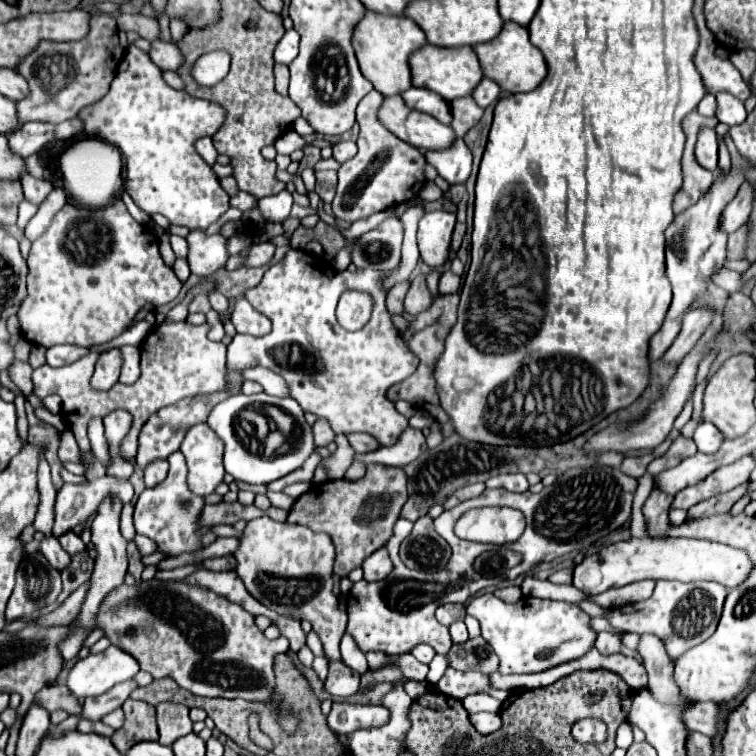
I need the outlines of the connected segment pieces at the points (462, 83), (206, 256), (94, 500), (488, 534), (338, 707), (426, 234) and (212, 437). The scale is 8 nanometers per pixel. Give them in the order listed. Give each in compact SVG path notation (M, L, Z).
M426 44L424 48L416 50L410 56L410 68L412 68L412 84L416 88L428 88L436 94L440 94L446 102L452 102L462 96L470 96L474 88L484 78L484 72L480 68L480 60L472 48L438 48Z
M190 230L188 264L198 278L210 278L226 266L228 240L222 234L206 234L206 230Z
M114 476L86 480L84 484L64 484L54 502L52 534L58 538L74 526L90 520L106 496L118 496L122 504L128 504L134 496L134 488L130 480L116 480Z
M474 508L456 522L456 536L472 542L512 544L526 528L526 518L514 508Z
M334 702L328 714L328 724L334 732L348 734L358 728L378 726L388 720L388 710L382 706L368 704L350 704L350 702Z
M434 210L422 216L418 226L418 246L420 246L420 258L430 268L440 268L448 260L448 248L454 224L456 214L446 210Z
M196 424L186 432L180 450L188 464L188 488L198 496L212 494L226 474L222 466L224 444L208 424Z

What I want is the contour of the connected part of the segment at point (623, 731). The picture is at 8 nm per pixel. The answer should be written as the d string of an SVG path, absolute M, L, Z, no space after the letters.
M624 722L620 728L618 728L618 736L616 736L616 746L628 750L632 744L632 728L628 722Z

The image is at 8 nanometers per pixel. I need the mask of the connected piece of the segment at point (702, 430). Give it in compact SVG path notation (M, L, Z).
M702 422L702 424L694 430L694 436L692 436L692 438L694 438L698 450L704 452L704 454L716 452L716 450L720 448L722 440L724 440L722 432L720 432L714 424L708 424L708 422Z

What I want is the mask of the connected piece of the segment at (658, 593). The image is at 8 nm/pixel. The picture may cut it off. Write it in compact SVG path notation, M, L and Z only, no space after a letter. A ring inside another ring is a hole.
M658 580L654 594L632 606L614 606L606 608L606 620L612 628L620 632L636 632L636 634L654 634L658 636L672 662L676 662L684 652L694 648L696 644L710 638L718 626L722 604L726 598L726 588L716 582L688 582L682 584L678 580Z

